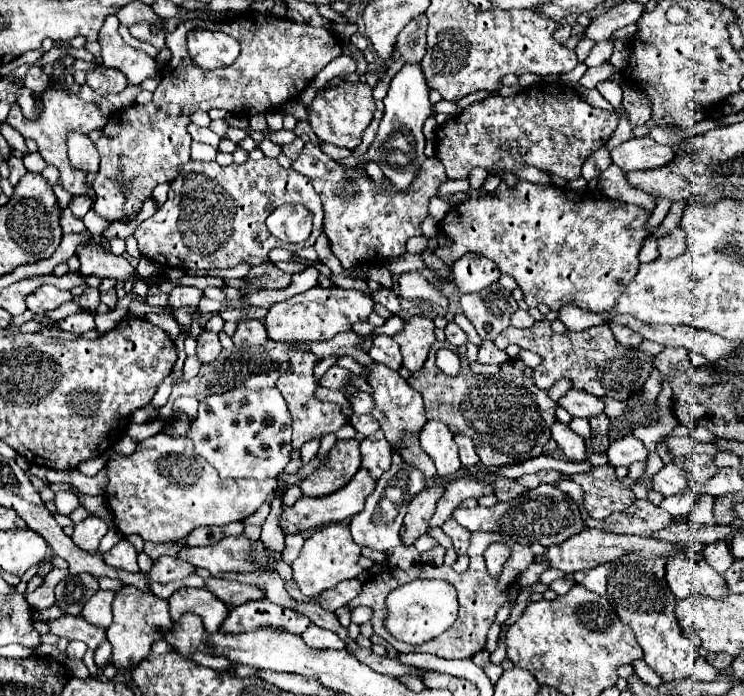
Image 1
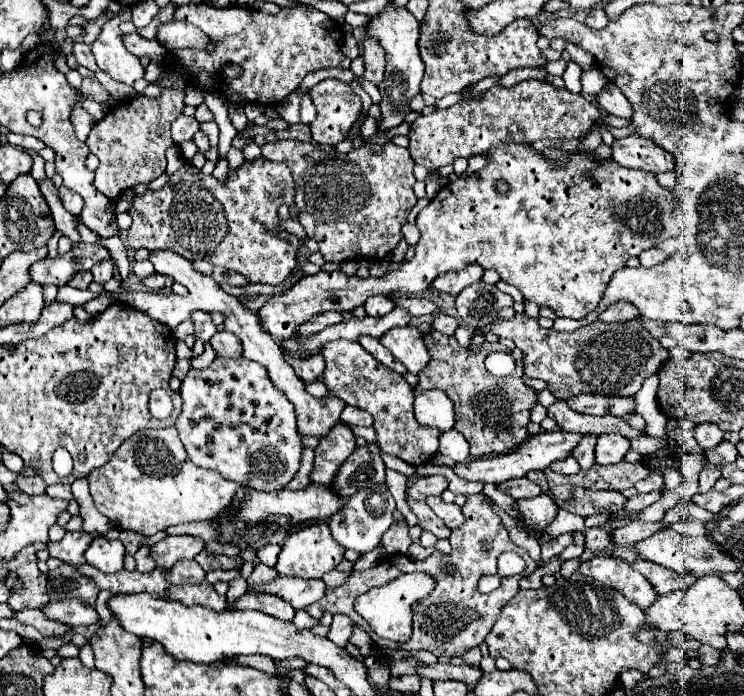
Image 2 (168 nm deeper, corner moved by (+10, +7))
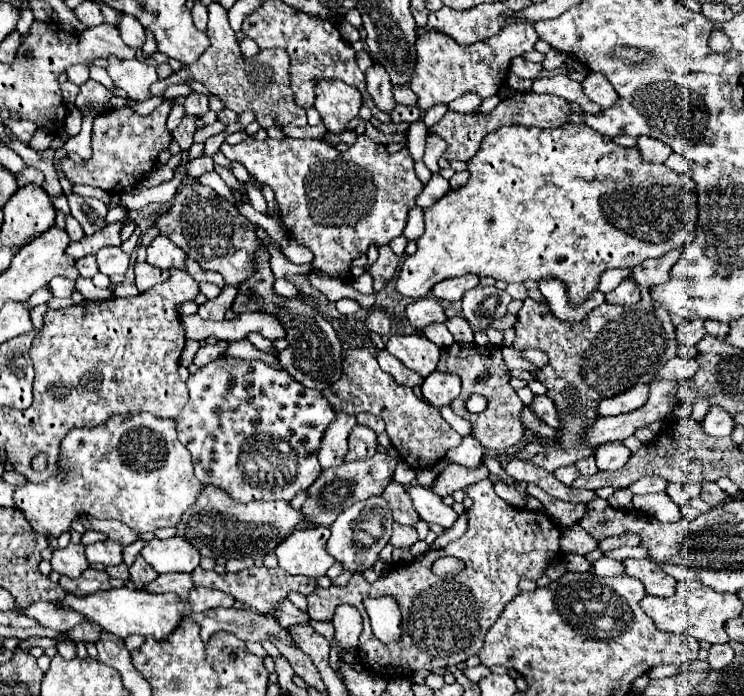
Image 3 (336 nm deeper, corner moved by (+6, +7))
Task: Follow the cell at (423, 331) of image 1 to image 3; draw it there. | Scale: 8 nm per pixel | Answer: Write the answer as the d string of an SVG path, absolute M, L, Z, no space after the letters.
M394 334L386 342L386 350L422 378L436 370L440 356L440 348L420 334Z

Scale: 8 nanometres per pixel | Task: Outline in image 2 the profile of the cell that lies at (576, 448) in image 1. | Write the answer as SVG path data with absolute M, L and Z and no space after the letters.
M568 456L566 460L554 462L550 468L552 468L554 472L560 472L560 474L578 474L578 472L580 472L580 466L578 466L578 462L576 462L572 456Z

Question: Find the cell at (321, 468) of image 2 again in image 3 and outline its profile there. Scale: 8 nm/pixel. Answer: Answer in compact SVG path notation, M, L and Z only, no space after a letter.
M356 424L354 430L348 436L348 454L344 456L344 462L354 462L354 460L364 460L376 454L376 434L368 426Z

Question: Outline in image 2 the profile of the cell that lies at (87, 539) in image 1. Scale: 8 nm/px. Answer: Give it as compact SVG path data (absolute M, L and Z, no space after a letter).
M66 532L60 542L50 542L48 552L52 558L58 558L64 564L84 564L84 552L92 542L92 534L88 532Z

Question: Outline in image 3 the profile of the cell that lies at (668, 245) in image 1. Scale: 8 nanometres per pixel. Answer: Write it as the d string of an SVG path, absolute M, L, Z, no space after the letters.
M676 248L662 258L648 258L634 268L634 280L640 284L642 300L632 308L596 308L588 314L588 320L580 324L560 324L556 316L546 312L546 306L528 298L524 300L518 322L514 326L514 348L538 348L548 356L548 364L536 372L538 380L548 388L548 398L558 406L562 428L558 430L558 448L548 448L542 456L534 456L532 462L548 472L560 466L574 464L576 460L590 456L592 450L580 444L582 430L596 420L596 404L602 398L610 398L630 390L636 384L650 384L656 370L660 370L670 358L676 356L678 340L670 314L664 308L656 308L646 288L668 280L668 272L680 258L682 248Z

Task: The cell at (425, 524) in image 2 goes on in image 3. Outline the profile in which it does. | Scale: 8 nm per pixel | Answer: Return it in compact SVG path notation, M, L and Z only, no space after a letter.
M390 482L388 488L384 490L382 494L388 502L390 502L390 508L394 512L394 520L400 522L400 524L416 524L420 520L414 504L412 504L412 498L408 494L408 490L398 484L398 482Z

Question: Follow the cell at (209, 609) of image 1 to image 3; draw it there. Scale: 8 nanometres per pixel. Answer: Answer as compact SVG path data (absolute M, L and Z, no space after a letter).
M192 588L190 596L188 596L188 602L190 602L194 612L204 612L204 610L218 608L218 606L222 606L222 608L234 606L232 596L228 596L220 590L204 590L204 588Z

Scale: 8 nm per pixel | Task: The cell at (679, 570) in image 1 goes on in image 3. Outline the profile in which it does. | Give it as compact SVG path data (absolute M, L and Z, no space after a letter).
M626 558L624 568L626 574L638 578L646 586L646 592L652 596L672 596L676 590L678 582L672 576L664 574L660 568L656 568L650 560Z

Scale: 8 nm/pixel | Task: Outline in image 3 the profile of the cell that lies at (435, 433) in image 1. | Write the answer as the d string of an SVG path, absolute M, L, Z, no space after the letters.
M432 372L422 382L422 396L436 410L450 406L458 398L458 394L460 394L460 378L458 376Z

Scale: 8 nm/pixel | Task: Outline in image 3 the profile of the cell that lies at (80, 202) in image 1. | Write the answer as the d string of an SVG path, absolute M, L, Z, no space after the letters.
M68 194L67 199L72 216L80 222L80 226L84 228L86 234L94 234L106 226L104 216L106 216L108 208L102 200L86 198L86 196L78 196L78 194Z

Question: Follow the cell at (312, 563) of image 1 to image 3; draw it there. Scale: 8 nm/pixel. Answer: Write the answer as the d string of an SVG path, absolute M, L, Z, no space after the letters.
M314 526L292 532L284 542L278 544L276 556L282 570L290 574L322 578L334 564L334 558L326 550L330 528Z

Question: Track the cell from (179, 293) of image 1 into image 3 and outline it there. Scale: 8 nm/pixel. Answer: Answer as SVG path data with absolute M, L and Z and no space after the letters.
M138 264L134 266L134 272L136 272L136 286L140 292L146 292L150 288L154 288L156 284L162 284L164 280L168 280L168 272L166 270L158 270L158 268L152 268L150 264Z

